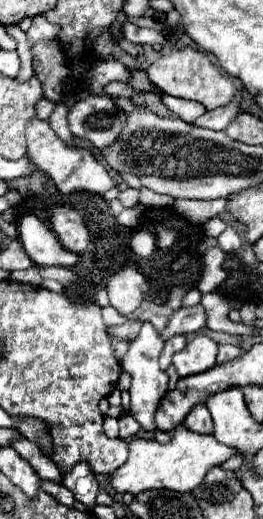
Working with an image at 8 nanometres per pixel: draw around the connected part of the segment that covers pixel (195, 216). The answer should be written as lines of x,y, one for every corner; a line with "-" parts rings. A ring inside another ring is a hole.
180,199
174,203
174,209
192,223
206,223
210,217
226,211
226,199
216,201
186,201

